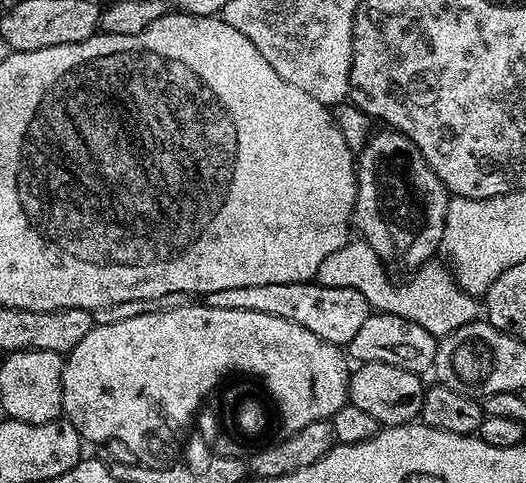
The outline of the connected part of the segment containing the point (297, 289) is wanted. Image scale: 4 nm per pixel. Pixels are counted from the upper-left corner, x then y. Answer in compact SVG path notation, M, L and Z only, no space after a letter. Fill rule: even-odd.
M317 280L289 282L288 284L248 284L248 288L224 288L224 292L205 295L205 305L212 308L236 308L252 312L268 312L316 332L320 340L328 340L339 348L349 347L352 336L360 332L364 320L372 313L368 300L356 288L328 288Z

